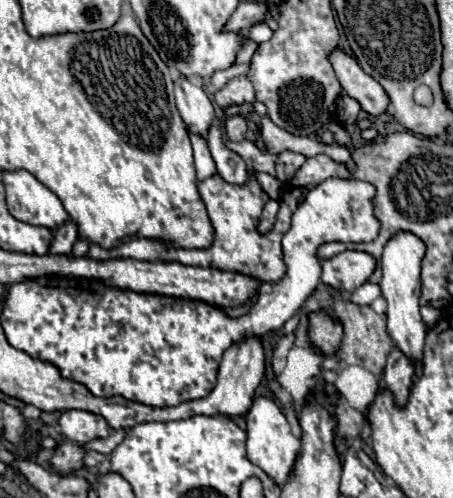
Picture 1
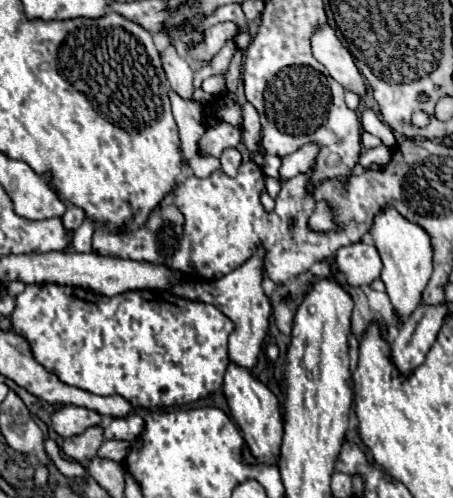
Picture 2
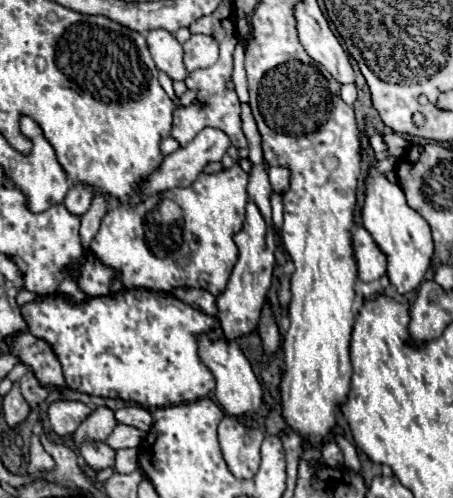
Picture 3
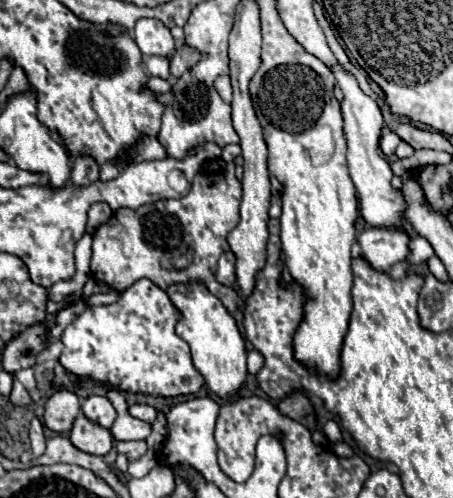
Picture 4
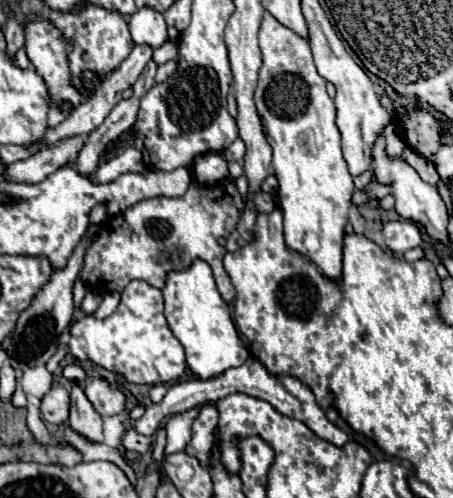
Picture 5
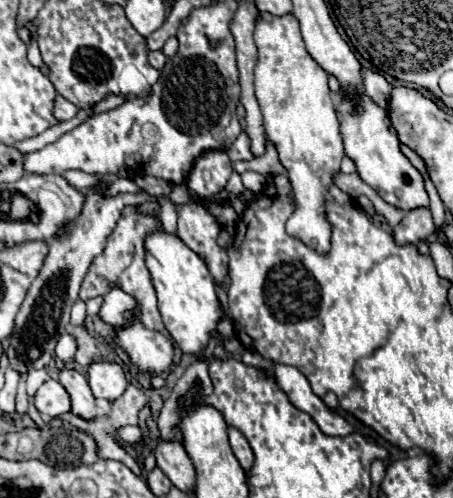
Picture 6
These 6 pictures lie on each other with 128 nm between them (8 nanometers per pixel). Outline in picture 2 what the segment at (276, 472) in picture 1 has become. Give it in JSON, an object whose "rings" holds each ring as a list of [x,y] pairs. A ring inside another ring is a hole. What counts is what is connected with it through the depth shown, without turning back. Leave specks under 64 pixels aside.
{"rings":[[[230,362],[226,368],[222,390],[226,396],[228,408],[230,408],[230,416],[238,424],[238,428],[242,430],[244,440],[246,440],[248,448],[252,450],[252,454],[262,464],[276,464],[278,454],[280,454],[278,450],[282,444],[282,434],[284,434],[282,414],[280,414],[280,406],[278,406],[276,396],[258,378],[254,378],[248,368],[242,368],[234,362]]]}

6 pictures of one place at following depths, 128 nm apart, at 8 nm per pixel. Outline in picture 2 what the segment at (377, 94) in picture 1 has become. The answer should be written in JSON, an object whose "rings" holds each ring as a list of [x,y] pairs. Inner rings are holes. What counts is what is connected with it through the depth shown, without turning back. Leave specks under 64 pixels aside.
{"rings":[[[328,24],[318,26],[310,42],[312,42],[314,58],[326,66],[326,70],[338,84],[342,84],[346,90],[352,90],[360,96],[366,94],[366,82],[362,74],[358,72],[346,46],[338,40],[336,32]]]}

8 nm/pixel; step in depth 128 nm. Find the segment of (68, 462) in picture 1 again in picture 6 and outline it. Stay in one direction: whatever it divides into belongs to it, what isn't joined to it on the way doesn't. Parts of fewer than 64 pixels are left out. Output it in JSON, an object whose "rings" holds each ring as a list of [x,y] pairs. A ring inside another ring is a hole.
{"rings":[[[92,362],[88,368],[88,382],[96,398],[106,398],[106,400],[116,400],[122,396],[124,388],[128,386],[126,372],[120,364],[116,362]]]}

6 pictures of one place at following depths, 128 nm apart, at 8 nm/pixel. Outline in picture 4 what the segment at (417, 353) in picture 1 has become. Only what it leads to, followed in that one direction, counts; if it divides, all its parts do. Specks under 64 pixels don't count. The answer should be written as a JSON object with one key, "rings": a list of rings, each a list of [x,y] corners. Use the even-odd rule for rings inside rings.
{"rings":[[[336,62],[330,68],[330,72],[334,74],[336,84],[344,92],[344,100],[340,102],[340,108],[342,108],[342,118],[344,118],[344,136],[346,136],[346,144],[348,144],[346,158],[348,158],[350,176],[358,190],[360,212],[370,226],[402,228],[400,222],[404,218],[404,198],[390,184],[390,180],[392,180],[390,164],[384,158],[380,158],[380,154],[378,154],[378,140],[380,140],[380,132],[382,132],[382,124],[384,124],[382,112],[380,112],[378,104],[360,90],[358,80],[350,72],[346,72],[342,68],[342,64]],[[410,234],[410,250],[412,250],[412,254],[410,254],[410,262],[412,264],[420,264],[420,262],[428,261],[432,256],[434,256],[434,250],[432,250],[432,246],[428,244],[428,240],[424,240],[422,236],[418,236],[418,234]]]}

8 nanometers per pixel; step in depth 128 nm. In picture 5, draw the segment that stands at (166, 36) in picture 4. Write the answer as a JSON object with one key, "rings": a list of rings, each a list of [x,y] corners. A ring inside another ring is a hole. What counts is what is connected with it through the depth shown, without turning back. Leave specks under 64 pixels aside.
{"rings":[[[144,6],[140,10],[136,10],[130,18],[128,18],[128,26],[132,32],[132,40],[136,44],[148,44],[152,48],[160,48],[160,44],[166,42],[166,22],[164,16],[150,8]]]}

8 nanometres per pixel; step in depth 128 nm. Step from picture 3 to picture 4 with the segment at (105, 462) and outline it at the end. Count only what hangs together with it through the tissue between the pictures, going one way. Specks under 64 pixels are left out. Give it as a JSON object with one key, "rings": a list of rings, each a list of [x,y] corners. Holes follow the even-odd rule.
{"rings":[[[84,414],[76,416],[76,420],[72,424],[72,430],[70,430],[70,440],[82,452],[92,452],[96,456],[106,456],[112,448],[110,430],[106,430],[100,424],[88,420]]]}

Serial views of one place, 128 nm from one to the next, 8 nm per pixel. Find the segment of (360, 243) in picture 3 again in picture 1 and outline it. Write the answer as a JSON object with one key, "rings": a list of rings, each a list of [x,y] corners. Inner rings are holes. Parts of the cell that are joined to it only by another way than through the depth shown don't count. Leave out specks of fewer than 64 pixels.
{"rings":[[[346,250],[322,264],[322,282],[350,294],[368,282],[374,270],[376,258],[372,254]]]}

